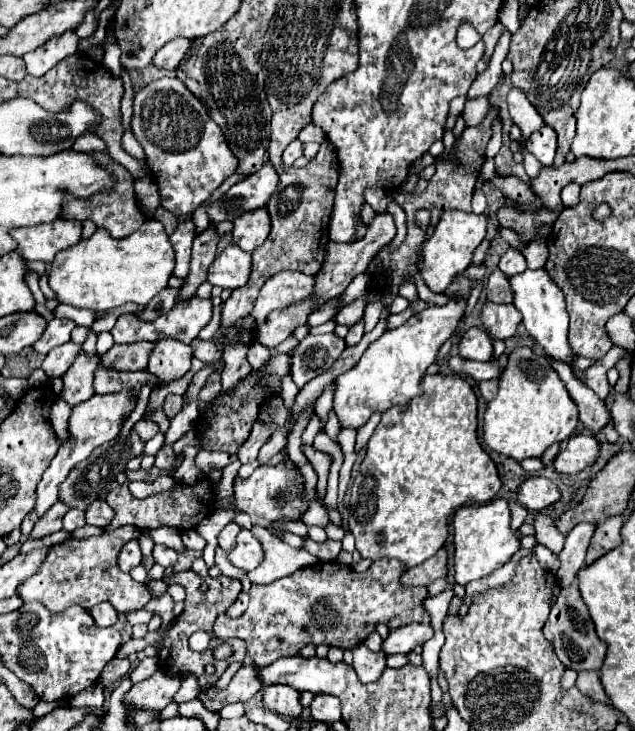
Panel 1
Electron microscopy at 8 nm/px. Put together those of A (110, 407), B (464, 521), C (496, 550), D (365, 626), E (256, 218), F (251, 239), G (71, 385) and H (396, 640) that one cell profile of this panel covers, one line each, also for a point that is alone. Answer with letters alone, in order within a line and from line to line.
A
B C
D
E F
G
H

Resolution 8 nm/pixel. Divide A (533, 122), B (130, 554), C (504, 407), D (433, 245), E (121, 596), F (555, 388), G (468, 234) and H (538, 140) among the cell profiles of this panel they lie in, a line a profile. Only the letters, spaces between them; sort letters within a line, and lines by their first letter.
A
B
C F
D G
E
H

